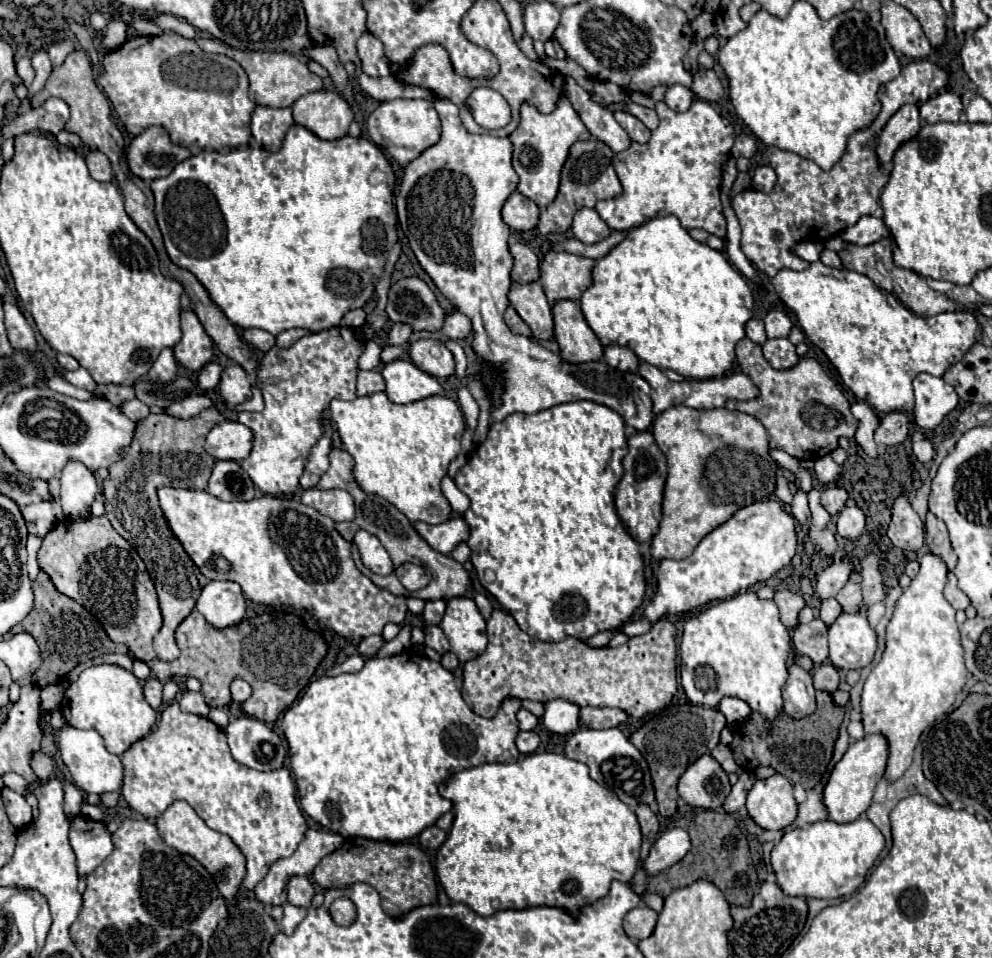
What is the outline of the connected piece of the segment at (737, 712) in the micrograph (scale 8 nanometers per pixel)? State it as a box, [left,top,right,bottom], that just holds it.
[718,697,752,725]

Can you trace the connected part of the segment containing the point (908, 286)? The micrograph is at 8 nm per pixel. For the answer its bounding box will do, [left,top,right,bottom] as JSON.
[840,239,962,317]

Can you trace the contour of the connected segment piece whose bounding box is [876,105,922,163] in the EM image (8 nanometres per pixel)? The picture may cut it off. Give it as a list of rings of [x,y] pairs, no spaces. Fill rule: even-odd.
[[[902,105],[886,123],[886,127],[882,129],[880,137],[878,137],[878,147],[876,147],[876,155],[882,163],[892,161],[894,151],[904,143],[910,141],[912,137],[916,137],[916,133],[922,127],[922,119],[920,119],[920,111],[918,105]]]

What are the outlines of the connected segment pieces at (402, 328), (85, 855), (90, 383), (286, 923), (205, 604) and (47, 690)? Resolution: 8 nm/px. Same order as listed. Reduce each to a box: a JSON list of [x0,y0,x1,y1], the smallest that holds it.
[[388,323,414,345],[70,815,112,877],[56,369,96,393],[278,903,306,933],[196,581,246,629],[42,683,66,711]]

